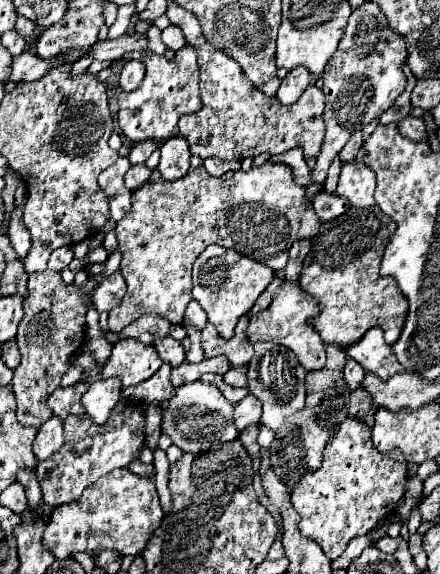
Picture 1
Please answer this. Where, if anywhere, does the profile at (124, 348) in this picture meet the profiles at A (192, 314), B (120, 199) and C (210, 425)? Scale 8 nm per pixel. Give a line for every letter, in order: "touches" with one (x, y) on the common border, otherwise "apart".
A: apart
B: apart
C: apart

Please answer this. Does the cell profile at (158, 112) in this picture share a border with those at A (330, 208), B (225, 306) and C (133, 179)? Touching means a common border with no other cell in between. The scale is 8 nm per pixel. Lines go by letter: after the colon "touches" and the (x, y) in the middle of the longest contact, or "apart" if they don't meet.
A: apart
B: apart
C: apart

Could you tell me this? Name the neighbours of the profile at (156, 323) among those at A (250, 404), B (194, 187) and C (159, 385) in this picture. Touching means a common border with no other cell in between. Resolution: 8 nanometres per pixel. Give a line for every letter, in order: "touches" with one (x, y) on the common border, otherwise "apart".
A: apart
B: touches (144, 315)
C: apart

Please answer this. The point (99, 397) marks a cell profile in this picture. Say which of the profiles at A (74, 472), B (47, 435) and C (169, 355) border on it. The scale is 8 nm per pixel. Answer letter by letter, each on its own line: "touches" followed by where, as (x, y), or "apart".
A: touches (106, 419)
B: apart
C: apart

